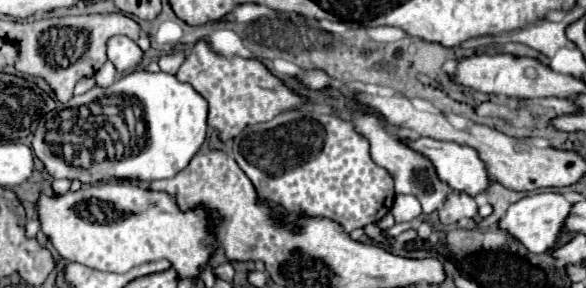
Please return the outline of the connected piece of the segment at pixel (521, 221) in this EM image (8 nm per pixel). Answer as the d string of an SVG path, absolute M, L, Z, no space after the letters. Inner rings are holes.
M538 193L524 197L508 207L504 217L498 221L498 227L506 231L512 239L522 243L530 253L548 253L552 247L556 247L556 239L562 231L564 219L570 213L570 201L560 193Z

